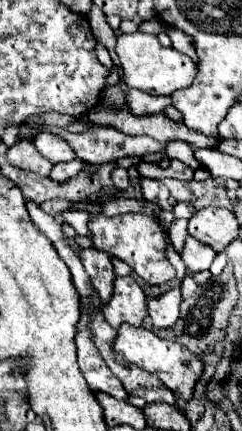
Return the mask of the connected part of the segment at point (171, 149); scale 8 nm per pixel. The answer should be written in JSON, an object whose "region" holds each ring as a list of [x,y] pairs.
{"region":[[[167,142],[167,148],[165,148],[165,156],[169,160],[181,160],[185,162],[187,166],[191,166],[193,170],[197,170],[201,164],[195,160],[193,156],[193,148],[189,144],[183,144],[183,142]]]}

